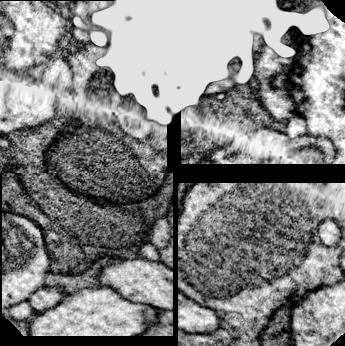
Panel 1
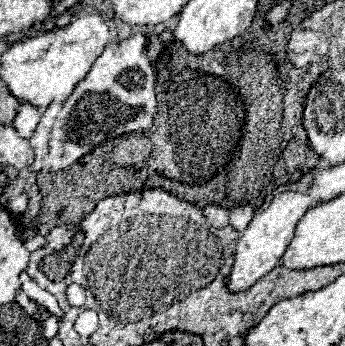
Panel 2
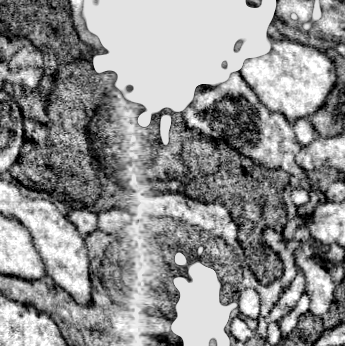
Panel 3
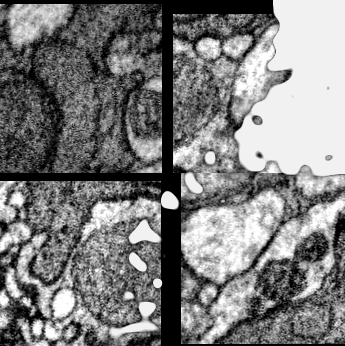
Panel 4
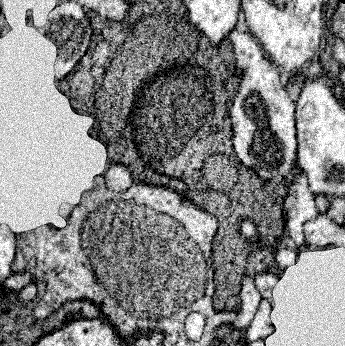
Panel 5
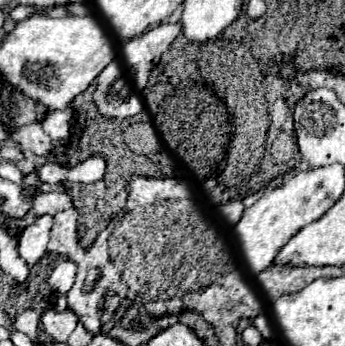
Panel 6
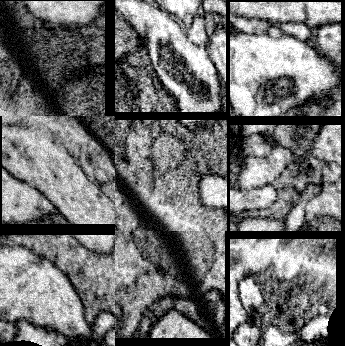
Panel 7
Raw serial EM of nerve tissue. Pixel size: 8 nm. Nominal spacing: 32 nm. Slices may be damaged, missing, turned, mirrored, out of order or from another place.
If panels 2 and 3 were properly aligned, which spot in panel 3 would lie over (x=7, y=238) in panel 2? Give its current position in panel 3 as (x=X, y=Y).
(x=313, y=235)

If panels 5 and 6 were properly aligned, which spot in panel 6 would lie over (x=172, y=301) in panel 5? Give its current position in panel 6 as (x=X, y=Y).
(x=127, y=269)

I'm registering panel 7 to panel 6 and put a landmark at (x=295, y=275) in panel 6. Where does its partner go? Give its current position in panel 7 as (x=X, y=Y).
(x=41, y=242)

